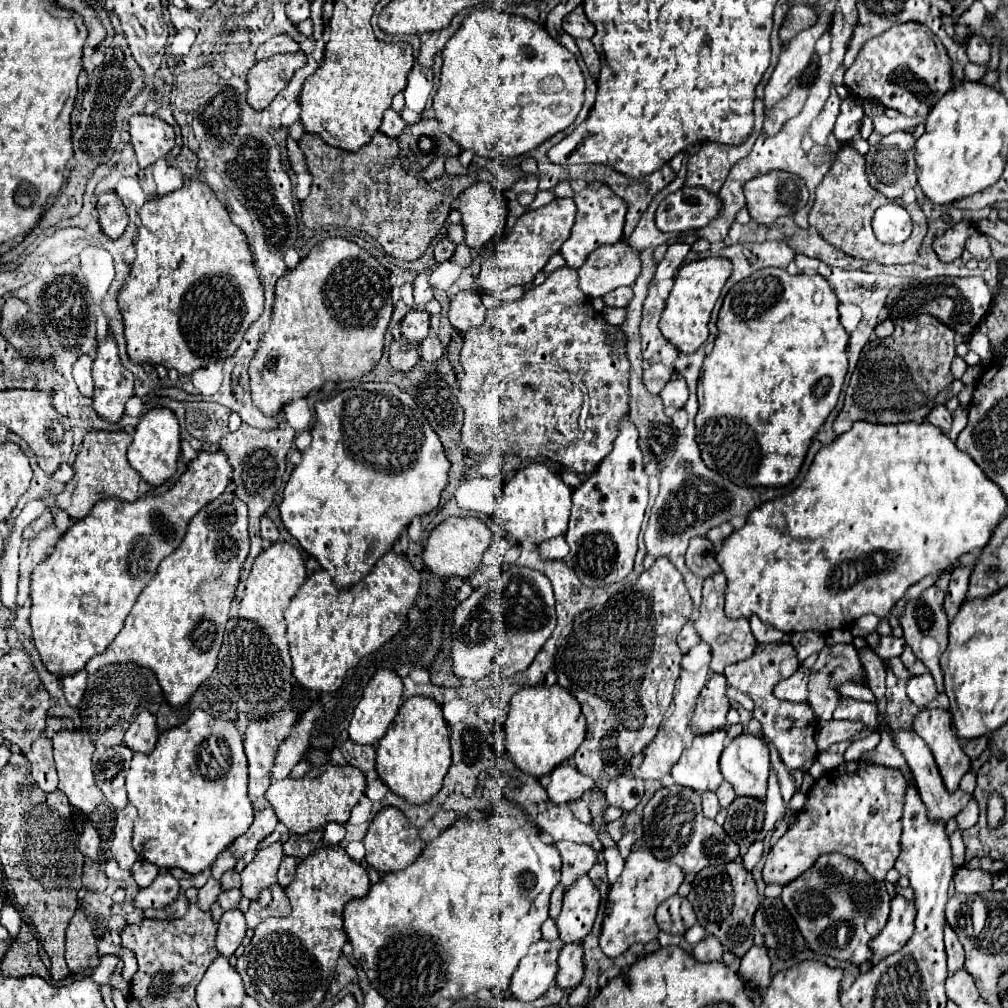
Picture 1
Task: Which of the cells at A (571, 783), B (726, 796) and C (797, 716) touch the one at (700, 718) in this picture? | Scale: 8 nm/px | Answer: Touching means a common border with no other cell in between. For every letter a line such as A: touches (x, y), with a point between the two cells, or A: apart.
A: apart
B: apart
C: touches (726, 680)

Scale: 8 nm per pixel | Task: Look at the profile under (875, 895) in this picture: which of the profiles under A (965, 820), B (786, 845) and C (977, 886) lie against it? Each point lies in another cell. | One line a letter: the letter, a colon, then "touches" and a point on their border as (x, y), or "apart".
A: apart
B: touches (838, 853)
C: apart

